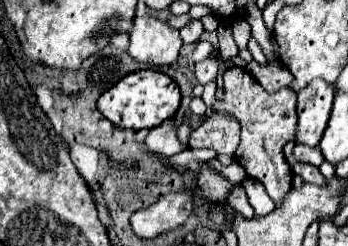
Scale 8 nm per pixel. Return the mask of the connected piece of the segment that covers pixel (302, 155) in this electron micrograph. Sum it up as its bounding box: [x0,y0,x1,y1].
[294,144,324,166]

